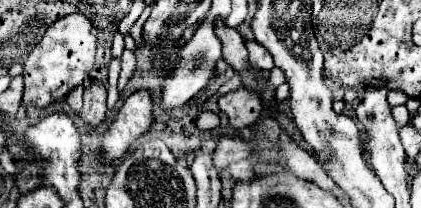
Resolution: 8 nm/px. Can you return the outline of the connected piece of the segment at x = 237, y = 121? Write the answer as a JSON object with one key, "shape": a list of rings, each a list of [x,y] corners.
{"shape":[[[240,87],[238,91],[218,97],[218,107],[228,115],[230,127],[240,131],[260,117],[264,103],[260,91],[252,91],[252,87]]]}

